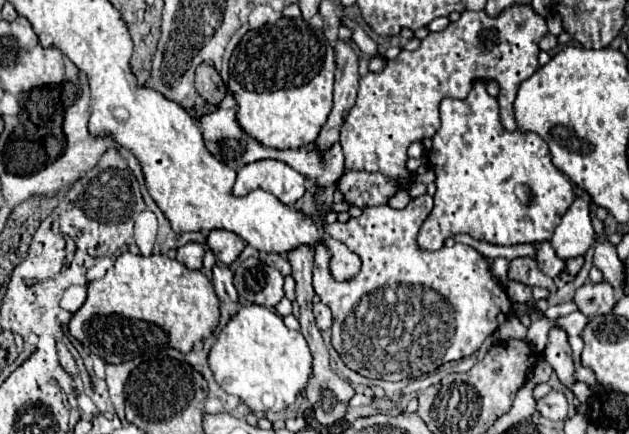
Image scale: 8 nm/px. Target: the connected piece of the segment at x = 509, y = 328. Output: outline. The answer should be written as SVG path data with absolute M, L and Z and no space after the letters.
M510 315L510 317L506 319L506 323L502 323L502 325L498 327L496 337L502 339L502 341L506 341L506 339L526 339L526 331L528 331L528 329L520 323L520 319L514 317L514 315Z

